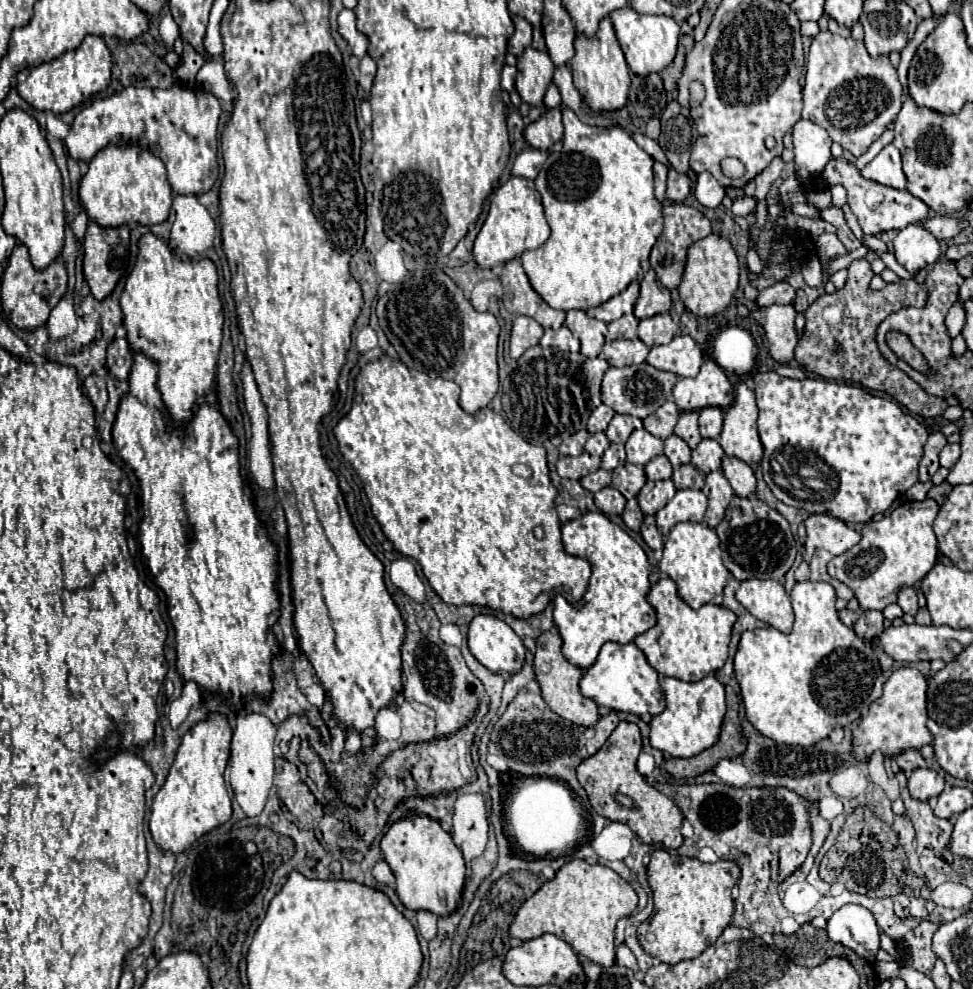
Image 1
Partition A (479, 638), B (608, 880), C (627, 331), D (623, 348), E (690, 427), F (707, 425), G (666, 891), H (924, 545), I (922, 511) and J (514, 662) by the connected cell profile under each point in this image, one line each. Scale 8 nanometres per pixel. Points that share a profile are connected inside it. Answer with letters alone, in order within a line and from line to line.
A J
B
C
D
E
F
G
H I

